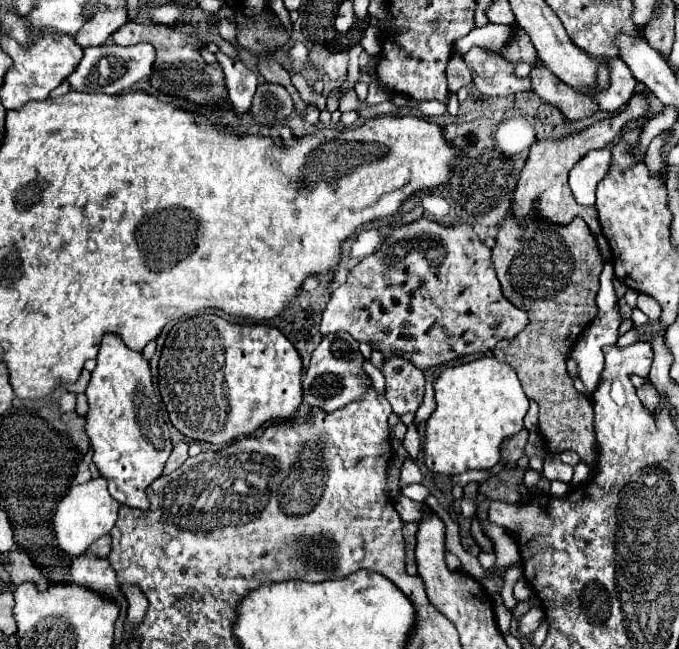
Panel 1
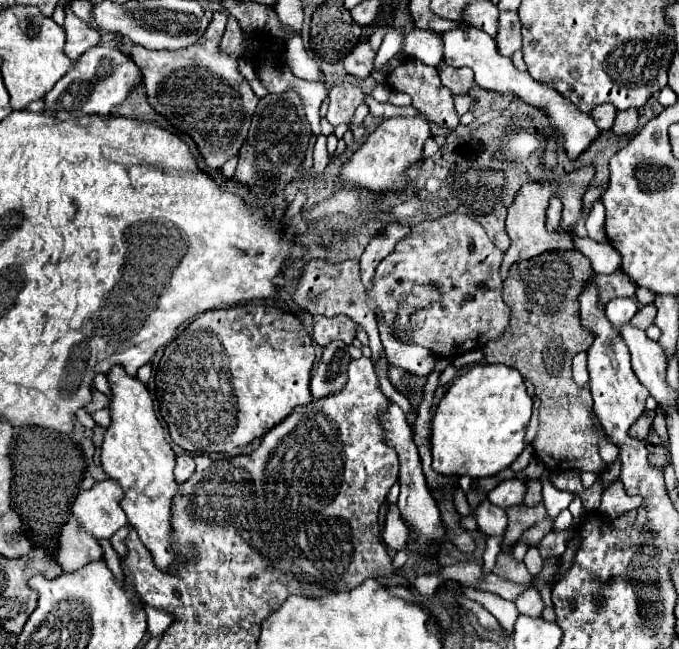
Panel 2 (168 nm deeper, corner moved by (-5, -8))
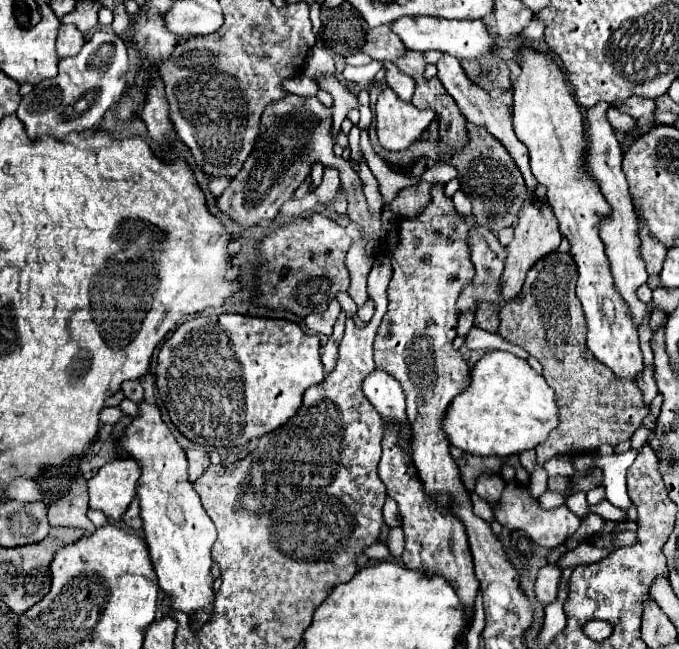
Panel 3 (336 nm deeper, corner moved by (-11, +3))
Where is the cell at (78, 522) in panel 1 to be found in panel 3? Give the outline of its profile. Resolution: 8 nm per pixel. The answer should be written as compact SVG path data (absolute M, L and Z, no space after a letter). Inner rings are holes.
M132 458L104 464L96 476L88 480L90 508L104 512L108 518L118 522L136 496L138 476L140 466Z

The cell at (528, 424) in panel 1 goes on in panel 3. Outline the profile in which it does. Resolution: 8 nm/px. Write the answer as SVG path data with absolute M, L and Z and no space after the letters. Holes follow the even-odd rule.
M473 326L470 330L468 336L465 339L465 345L470 349L475 350L476 343L474 340L477 340L477 350L487 349L490 351L508 351L526 360L529 357L529 354L523 348L506 342L506 340L504 340L498 334L486 332L476 326Z

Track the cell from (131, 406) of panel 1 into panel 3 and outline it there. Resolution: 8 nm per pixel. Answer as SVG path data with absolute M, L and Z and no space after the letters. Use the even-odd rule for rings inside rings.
M142 400L138 402L138 408L138 416L134 416L124 428L120 448L128 452L142 470L136 496L140 500L140 518L148 552L158 574L160 588L172 598L172 608L190 612L192 624L204 624L210 618L214 598L210 548L216 540L216 528L188 480L186 454L162 420L158 406Z

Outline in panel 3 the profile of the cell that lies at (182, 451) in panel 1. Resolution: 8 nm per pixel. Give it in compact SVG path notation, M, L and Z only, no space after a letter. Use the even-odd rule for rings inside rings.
M188 448L186 458L188 458L188 480L194 482L200 474L204 474L204 470L210 464L208 452L200 450L200 448Z

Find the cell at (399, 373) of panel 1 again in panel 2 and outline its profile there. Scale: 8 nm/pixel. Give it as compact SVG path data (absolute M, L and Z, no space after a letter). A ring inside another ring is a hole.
M322 259L310 261L302 269L302 277L300 277L296 289L290 293L290 297L302 311L306 311L314 317L348 315L352 321L356 321L358 325L362 325L366 329L366 333L370 337L372 357L374 359L380 357L382 343L380 343L380 335L378 335L378 327L376 327L378 323L376 323L376 315L366 305L366 289L360 281L358 261L342 261L342 263L328 263L328 261L322 261Z

